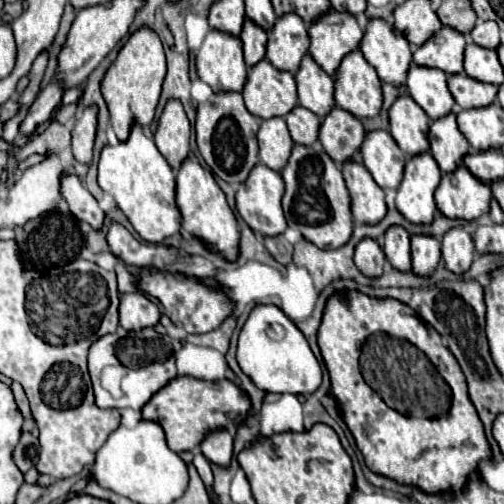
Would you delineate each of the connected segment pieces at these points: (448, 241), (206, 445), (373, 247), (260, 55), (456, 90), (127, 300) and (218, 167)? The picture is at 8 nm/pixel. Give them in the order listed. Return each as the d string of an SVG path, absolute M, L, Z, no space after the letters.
M461 227L449 229L441 241L441 255L449 271L453 271L455 275L463 275L465 271L469 271L475 257L471 235Z
M227 429L211 431L201 443L201 451L211 463L219 467L229 467L233 457L233 437Z
M363 239L355 249L355 265L365 277L379 277L385 271L385 253L373 239Z
M245 21L243 33L241 33L241 41L243 41L243 51L245 51L247 67L253 67L261 59L265 59L267 33L263 29L259 29L257 25L251 25L251 21Z
M459 73L455 77L447 77L451 95L455 97L455 103L459 109L479 109L495 103L497 85L483 85L481 81L475 81L467 77L465 73Z
M141 293L121 295L119 321L127 331L141 331L145 327L155 327L161 319L161 309Z
M215 93L215 95L211 95L211 99L207 103L197 107L197 123L195 123L197 147L199 147L199 153L205 159L207 167L213 171L213 175L217 175L219 179L223 179L227 183L243 183L249 177L251 169L259 163L259 143L257 143L259 125L261 125L261 121L247 111L241 93Z

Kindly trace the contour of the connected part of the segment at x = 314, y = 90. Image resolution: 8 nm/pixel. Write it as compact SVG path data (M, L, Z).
M307 55L303 59L303 65L299 67L299 73L295 75L297 91L299 91L299 105L313 111L317 117L325 117L335 107L333 97L333 79L311 61Z

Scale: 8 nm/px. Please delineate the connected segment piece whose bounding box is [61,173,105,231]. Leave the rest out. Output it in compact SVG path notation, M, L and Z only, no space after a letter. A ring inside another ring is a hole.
M71 173L71 175L63 177L63 181L61 181L61 193L63 193L65 201L69 203L71 213L77 219L89 223L91 229L95 229L95 231L99 231L103 227L105 213L99 207L97 199L81 185L81 181L77 179L77 175Z

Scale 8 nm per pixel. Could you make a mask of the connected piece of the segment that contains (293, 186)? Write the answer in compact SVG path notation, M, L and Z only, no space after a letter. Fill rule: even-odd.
M295 145L287 167L281 171L281 177L285 181L283 211L287 225L303 233L305 239L319 249L343 247L353 233L351 195L345 187L341 169L331 161L331 157L327 157L323 149Z

